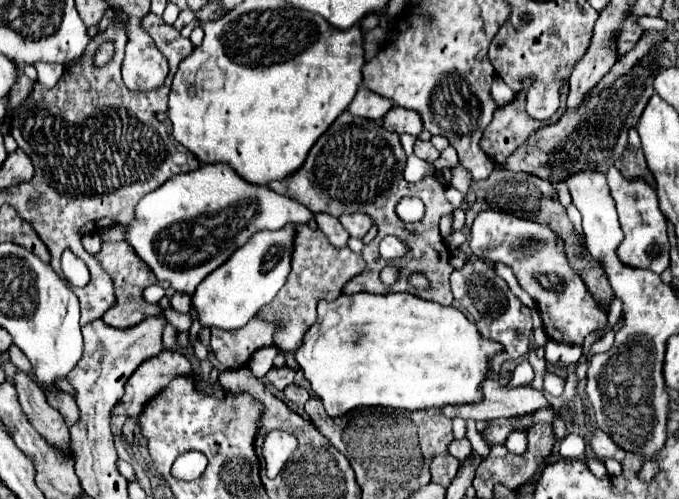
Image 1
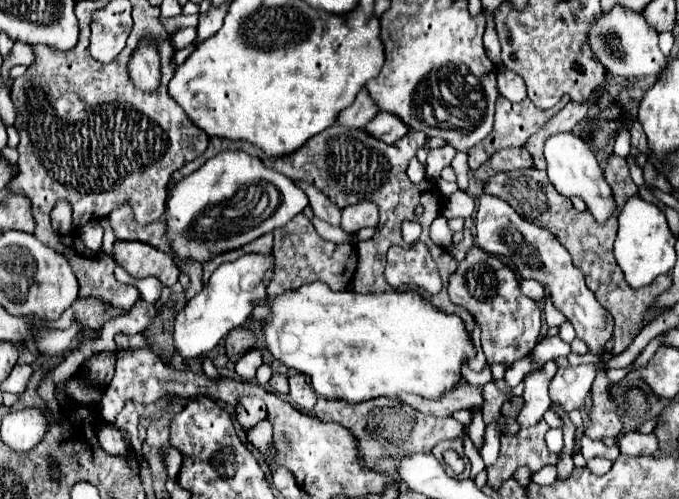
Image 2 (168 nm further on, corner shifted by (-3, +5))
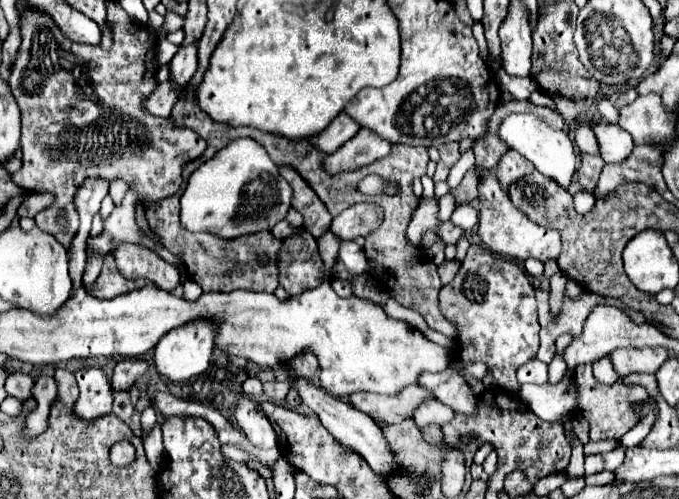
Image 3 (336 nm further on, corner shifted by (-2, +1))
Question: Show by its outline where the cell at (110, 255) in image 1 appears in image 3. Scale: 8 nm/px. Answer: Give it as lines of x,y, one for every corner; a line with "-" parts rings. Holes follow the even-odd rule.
118,247
114,251
114,259
122,277
150,279
164,291
174,291
180,283
178,271
144,247

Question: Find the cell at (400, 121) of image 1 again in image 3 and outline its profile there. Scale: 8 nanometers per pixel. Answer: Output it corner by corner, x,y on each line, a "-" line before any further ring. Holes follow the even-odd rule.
360,129
348,143
344,143
338,151
330,153
324,159
324,171
330,175
340,175
346,171
354,171
358,167
366,167
376,159
388,155
390,143
384,143
378,135

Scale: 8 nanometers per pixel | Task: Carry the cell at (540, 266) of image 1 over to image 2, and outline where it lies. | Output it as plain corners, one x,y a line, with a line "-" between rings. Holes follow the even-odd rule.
481,195
475,225
477,225
477,245
491,255
507,257
515,267
515,271
519,273
519,277
535,279
543,287
547,287
553,305
575,327
577,339
585,341
593,355
599,355
603,345
609,341
613,333
613,317
587,287
581,271
577,271
577,267
573,265
569,251
557,241
557,237
551,231
525,221
513,211
513,207
509,207
501,199
493,199
491,195

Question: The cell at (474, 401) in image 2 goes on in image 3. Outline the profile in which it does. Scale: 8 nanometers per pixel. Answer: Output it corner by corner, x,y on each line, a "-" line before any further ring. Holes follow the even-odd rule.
408,385
396,395
376,395
376,393
352,393
348,397
350,405
364,411
378,427
400,423
412,415
430,393
418,385

